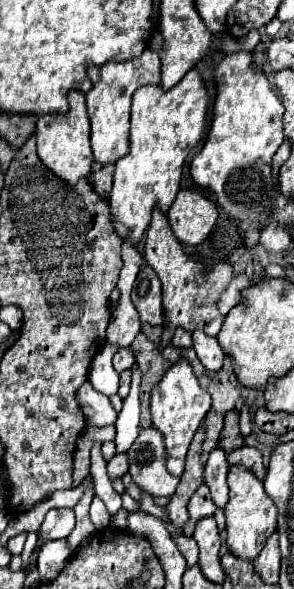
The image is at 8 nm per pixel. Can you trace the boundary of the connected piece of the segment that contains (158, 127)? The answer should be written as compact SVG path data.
M190 70L174 88L164 92L160 86L142 86L132 98L132 126L130 150L116 162L114 186L110 192L110 214L114 232L128 240L132 246L142 242L150 224L152 210L160 206L162 214L168 212L180 190L182 164L192 148L204 136L208 112L208 92L198 70Z

